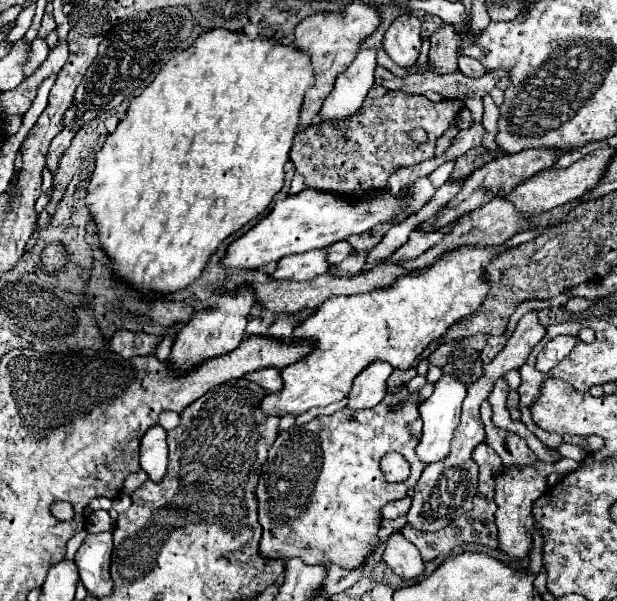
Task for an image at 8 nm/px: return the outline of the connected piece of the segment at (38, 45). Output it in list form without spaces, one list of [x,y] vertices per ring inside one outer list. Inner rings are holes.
[[[39,38],[39,40],[33,40],[33,54],[25,66],[25,76],[31,76],[35,72],[35,68],[47,58],[49,54],[49,46],[47,46],[47,40],[45,38]]]

